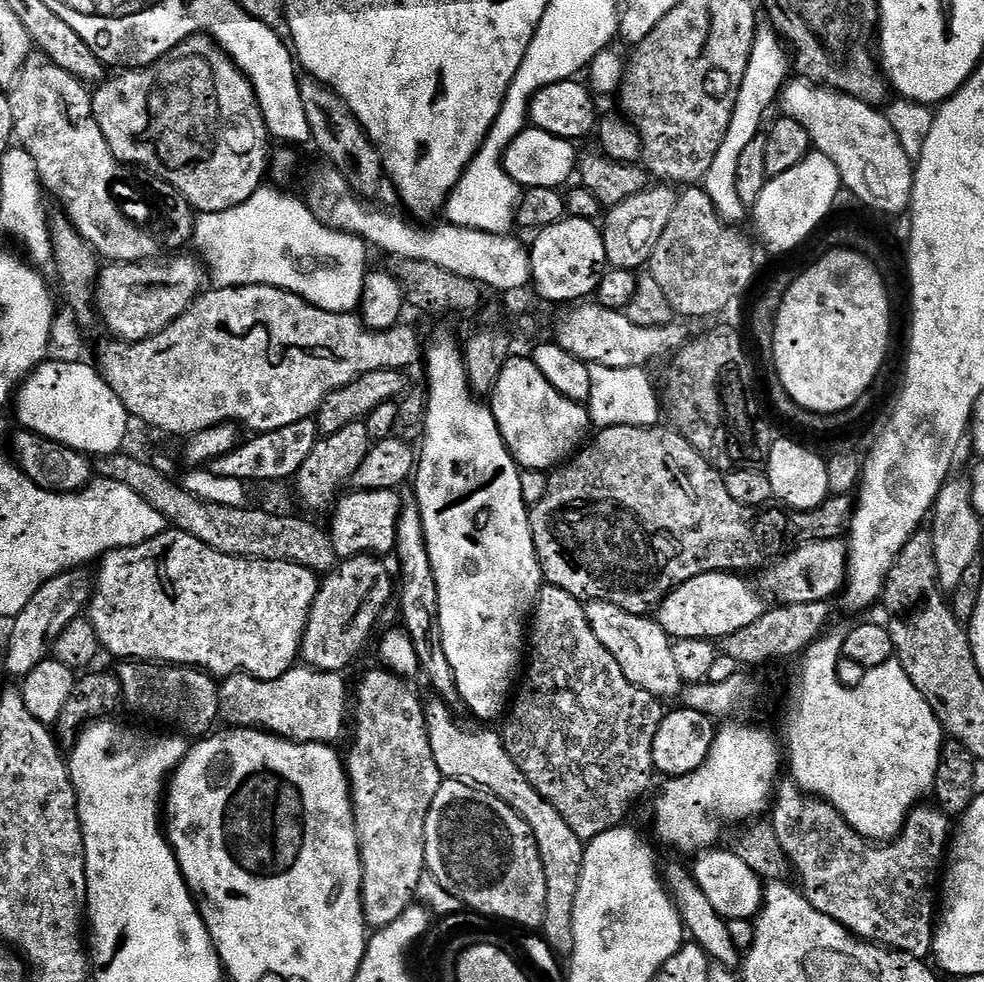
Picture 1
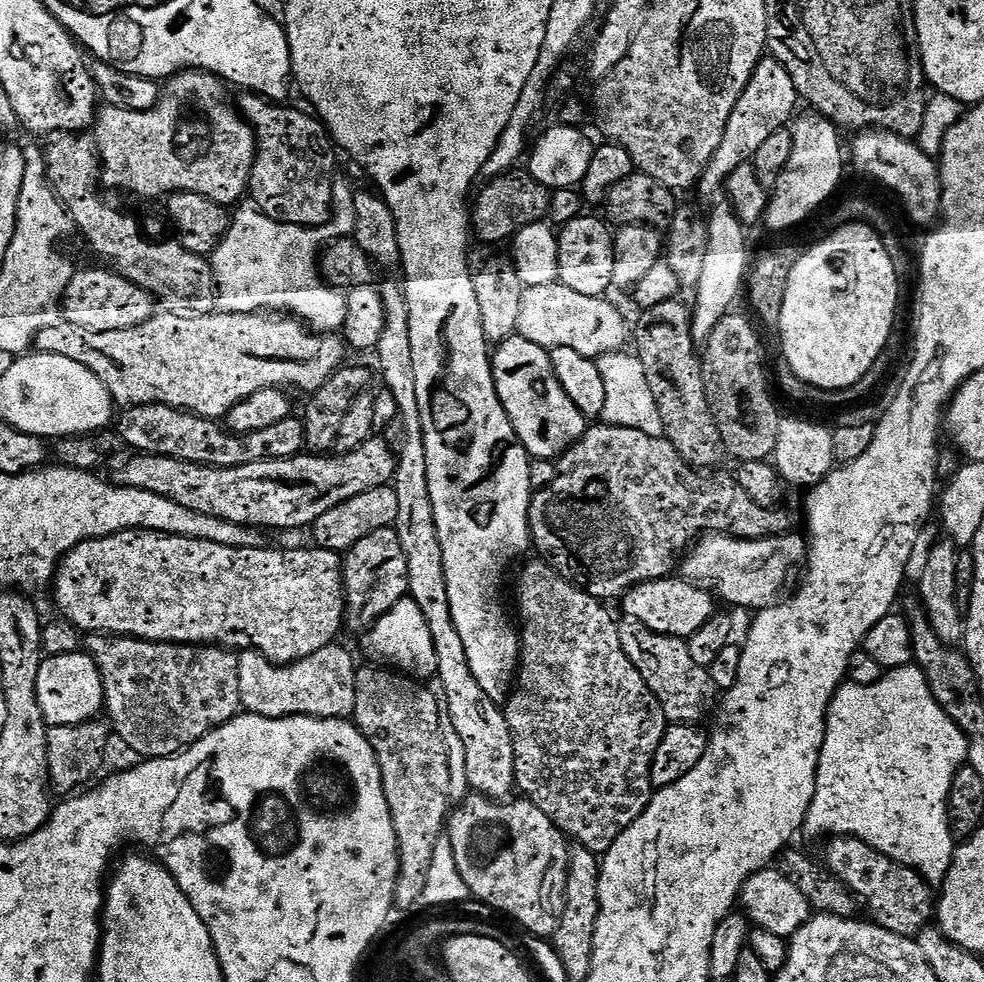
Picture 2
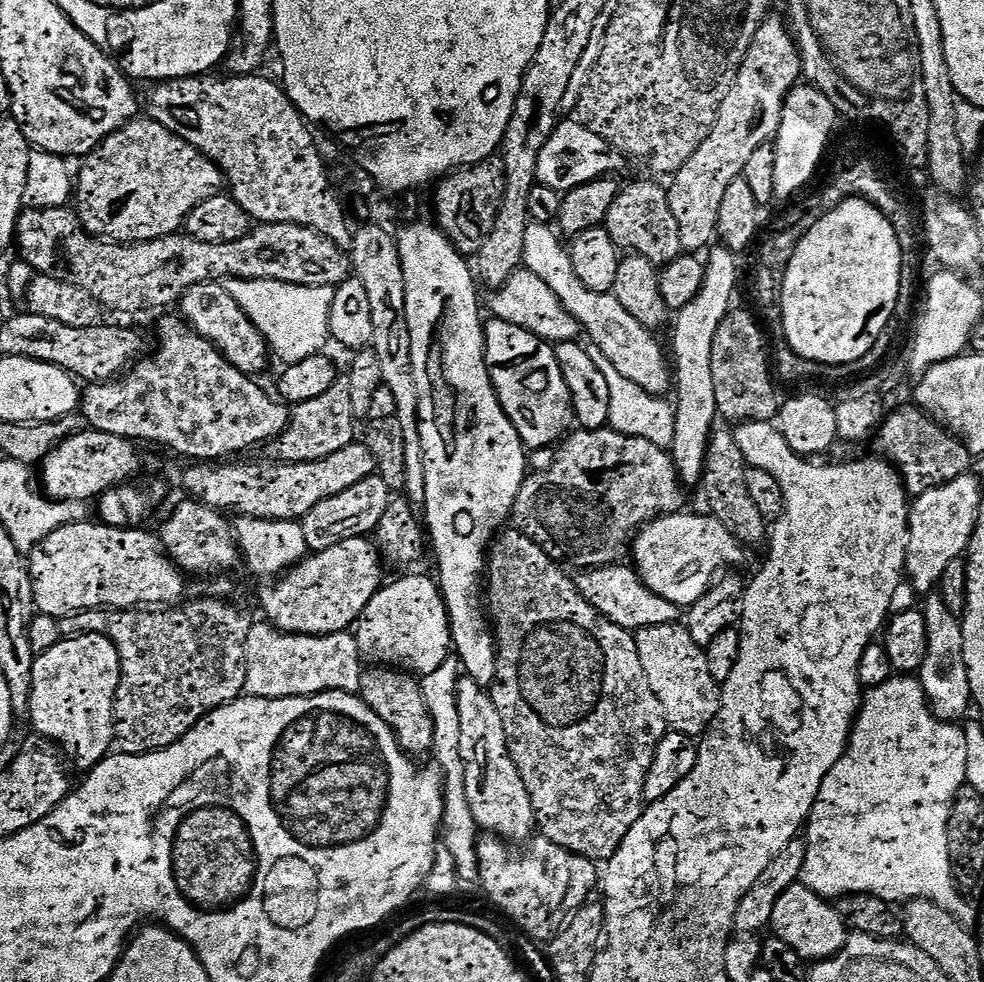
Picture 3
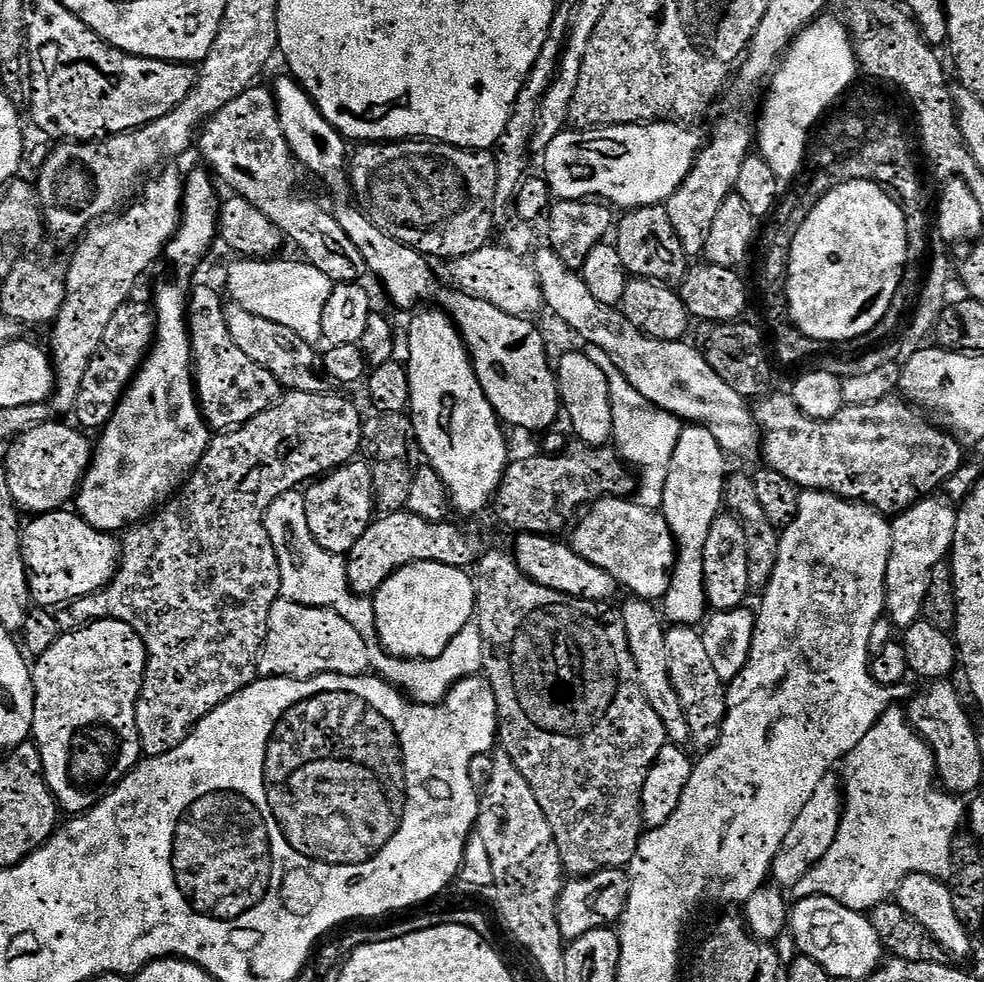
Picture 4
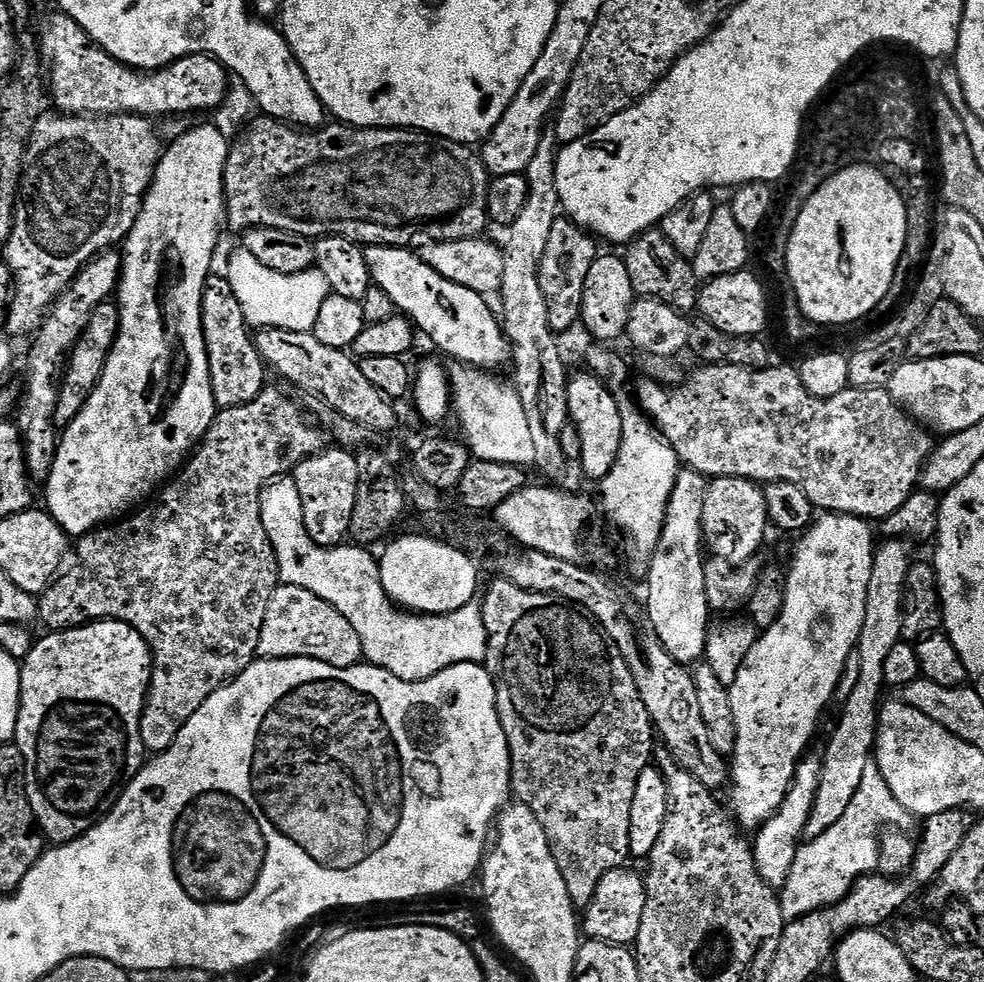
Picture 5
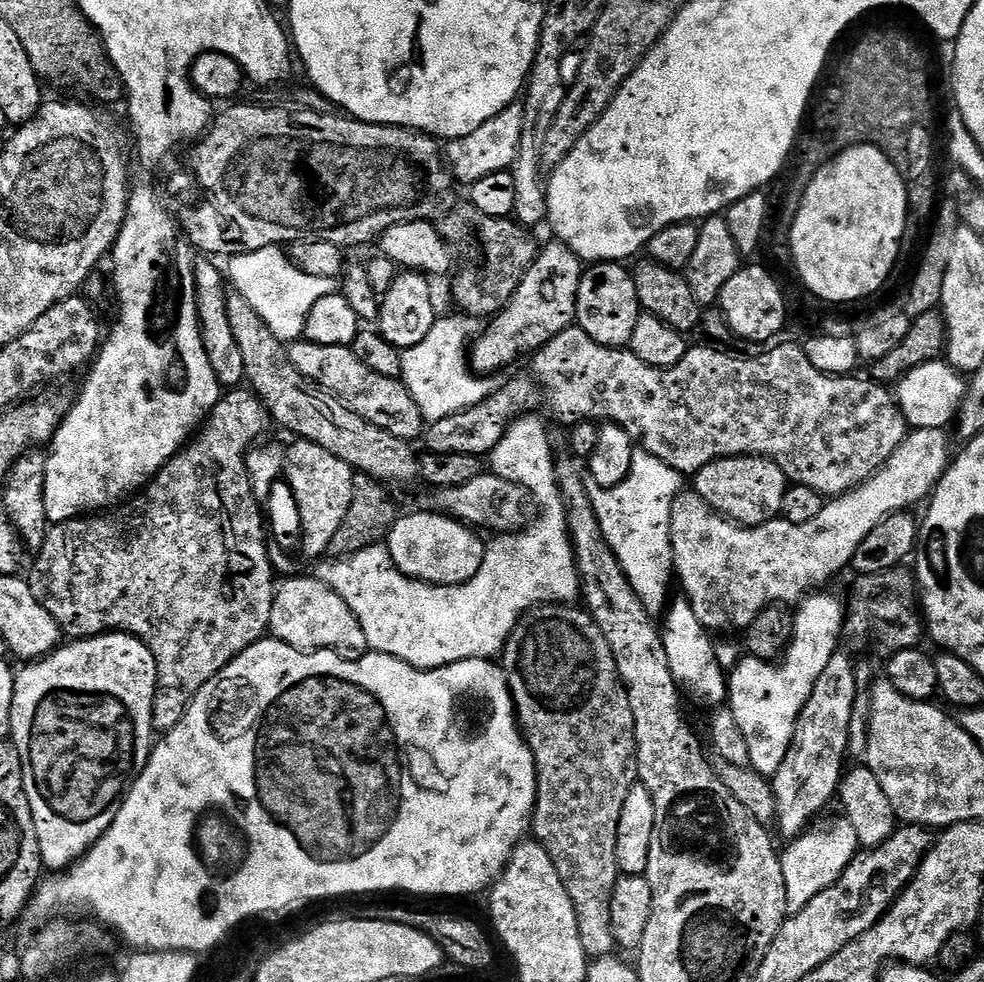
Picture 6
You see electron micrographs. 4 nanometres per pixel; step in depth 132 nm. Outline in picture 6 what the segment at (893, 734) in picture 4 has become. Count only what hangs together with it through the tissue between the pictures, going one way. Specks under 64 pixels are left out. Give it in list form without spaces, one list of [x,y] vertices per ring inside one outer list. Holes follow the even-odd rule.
[[[843,818],[832,820],[829,824],[824,824],[821,828],[805,831],[789,843],[788,849],[780,852],[782,862],[782,878],[786,886],[786,906],[789,913],[802,910],[810,898],[822,894],[846,870],[846,866],[855,858],[860,843],[858,834],[854,834],[854,826]]]

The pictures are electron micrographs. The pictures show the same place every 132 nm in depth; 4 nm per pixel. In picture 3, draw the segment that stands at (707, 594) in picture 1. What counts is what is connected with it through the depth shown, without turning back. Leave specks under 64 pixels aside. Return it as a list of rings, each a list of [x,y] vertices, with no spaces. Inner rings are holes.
[[[620,567],[586,568],[579,573],[580,577],[575,577],[577,590],[582,598],[586,598],[586,602],[590,602],[590,606],[594,606],[594,610],[598,610],[610,622],[629,630],[674,624],[681,619],[682,612],[678,605],[654,594],[654,590],[644,585],[631,567]]]

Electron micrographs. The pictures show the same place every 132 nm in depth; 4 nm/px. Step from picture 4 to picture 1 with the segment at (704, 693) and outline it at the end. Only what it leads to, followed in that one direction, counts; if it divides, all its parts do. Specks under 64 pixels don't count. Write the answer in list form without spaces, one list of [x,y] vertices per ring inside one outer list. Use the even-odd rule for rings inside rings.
[[[594,600],[587,605],[588,617],[592,629],[598,634],[598,640],[614,654],[618,666],[642,690],[651,696],[679,697],[686,688],[686,683],[678,670],[678,661],[674,658],[674,641],[659,622],[648,616],[635,616],[605,600]]]

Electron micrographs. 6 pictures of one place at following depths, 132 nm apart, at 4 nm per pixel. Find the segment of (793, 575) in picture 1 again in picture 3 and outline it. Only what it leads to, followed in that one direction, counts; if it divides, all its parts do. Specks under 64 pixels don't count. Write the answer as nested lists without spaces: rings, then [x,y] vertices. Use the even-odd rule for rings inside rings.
[[[688,510],[673,512],[671,516],[657,516],[648,521],[635,533],[636,564],[634,571],[641,582],[654,594],[674,602],[687,610],[692,604],[707,594],[722,569],[732,570],[735,564],[744,560],[745,545],[730,534],[718,518],[702,514],[691,516]]]

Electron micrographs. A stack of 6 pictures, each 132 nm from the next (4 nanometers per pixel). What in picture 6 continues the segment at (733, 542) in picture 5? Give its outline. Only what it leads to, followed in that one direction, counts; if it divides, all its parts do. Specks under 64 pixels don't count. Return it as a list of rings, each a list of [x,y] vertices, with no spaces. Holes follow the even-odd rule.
[[[731,456],[702,466],[694,483],[694,490],[717,514],[745,528],[756,528],[779,517],[786,477],[777,464],[764,456]]]

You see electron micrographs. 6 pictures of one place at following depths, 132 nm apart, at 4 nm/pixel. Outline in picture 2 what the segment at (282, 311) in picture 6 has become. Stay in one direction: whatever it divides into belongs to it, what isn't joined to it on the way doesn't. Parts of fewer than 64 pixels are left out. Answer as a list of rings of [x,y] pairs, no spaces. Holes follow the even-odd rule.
[[[247,206],[248,208],[237,207],[234,215],[231,217],[228,225],[228,233],[222,238],[222,242],[216,247],[215,252],[210,257],[212,266],[212,275],[214,277],[215,287],[218,289],[218,304],[225,312],[264,312],[265,310],[283,310],[285,313],[291,314],[295,319],[303,322],[313,332],[321,334],[336,334],[343,329],[346,322],[346,296],[341,289],[329,288],[324,283],[318,271],[318,257],[322,252],[322,243],[320,244],[320,228],[304,228],[301,224],[279,224],[274,218],[270,218],[265,212],[260,211],[255,206]]]

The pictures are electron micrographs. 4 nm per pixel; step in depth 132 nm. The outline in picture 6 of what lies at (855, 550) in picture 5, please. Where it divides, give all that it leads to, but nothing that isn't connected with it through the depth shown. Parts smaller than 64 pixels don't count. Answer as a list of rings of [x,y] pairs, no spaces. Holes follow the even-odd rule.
[[[828,590],[809,594],[800,601],[794,612],[792,640],[778,662],[745,655],[727,677],[726,704],[738,718],[738,730],[750,746],[750,766],[760,776],[772,778],[786,758],[799,712],[827,662],[841,647],[846,604],[841,597],[839,600],[824,591]]]

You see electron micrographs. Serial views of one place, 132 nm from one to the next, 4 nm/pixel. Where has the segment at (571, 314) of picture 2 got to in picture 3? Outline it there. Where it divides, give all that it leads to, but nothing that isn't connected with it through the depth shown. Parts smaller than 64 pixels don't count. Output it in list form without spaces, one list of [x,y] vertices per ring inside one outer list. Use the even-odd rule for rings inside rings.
[[[523,266],[517,268],[514,274],[510,274],[510,278],[489,296],[492,297],[486,300],[486,304],[487,307],[488,304],[492,307],[491,315],[495,319],[522,326],[522,330],[530,330],[541,340],[572,342],[581,335],[579,322],[565,310],[562,302],[554,294],[554,290],[550,290],[550,286],[546,286],[546,282],[538,278],[538,274],[528,271]]]

